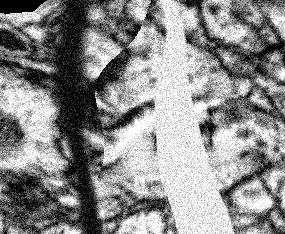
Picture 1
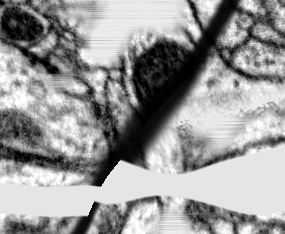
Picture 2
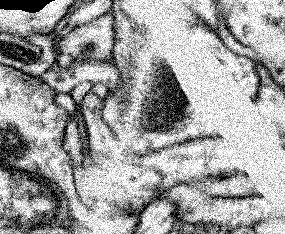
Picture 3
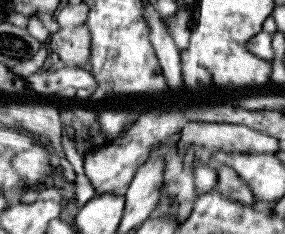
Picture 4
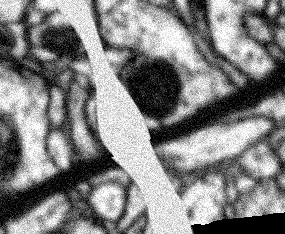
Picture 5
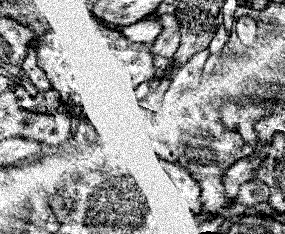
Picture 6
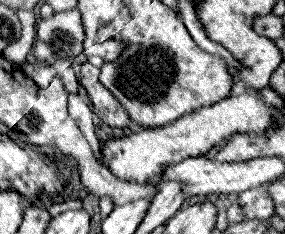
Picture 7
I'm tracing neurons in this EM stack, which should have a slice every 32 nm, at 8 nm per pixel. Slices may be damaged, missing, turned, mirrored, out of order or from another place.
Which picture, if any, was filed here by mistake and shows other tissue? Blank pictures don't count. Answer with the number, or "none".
6

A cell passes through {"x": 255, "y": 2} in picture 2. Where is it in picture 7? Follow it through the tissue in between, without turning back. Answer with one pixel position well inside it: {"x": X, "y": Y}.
{"x": 269, "y": 26}

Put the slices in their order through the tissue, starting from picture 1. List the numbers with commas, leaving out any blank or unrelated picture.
1, 5, 7, 3, 4, 2

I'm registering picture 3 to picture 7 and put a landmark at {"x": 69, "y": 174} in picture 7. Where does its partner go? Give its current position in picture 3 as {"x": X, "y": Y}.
{"x": 51, "y": 204}

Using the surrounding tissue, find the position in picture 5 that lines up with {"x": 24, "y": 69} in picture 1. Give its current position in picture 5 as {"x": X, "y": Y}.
{"x": 8, "y": 61}

